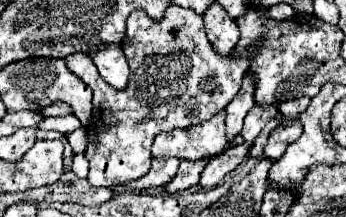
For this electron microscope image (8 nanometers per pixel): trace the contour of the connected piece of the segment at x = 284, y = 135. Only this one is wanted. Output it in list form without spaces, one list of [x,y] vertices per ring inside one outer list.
[[[284,121],[282,125],[278,125],[272,133],[270,139],[264,147],[264,157],[268,157],[270,161],[276,161],[282,157],[282,153],[286,151],[286,147],[290,143],[294,143],[298,137],[302,135],[302,123],[296,121]]]

